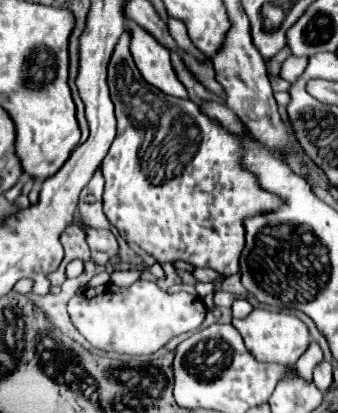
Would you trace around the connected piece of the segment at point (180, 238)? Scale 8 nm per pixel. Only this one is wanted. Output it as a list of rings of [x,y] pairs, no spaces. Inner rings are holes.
[[[128,30],[122,32],[114,52],[112,52],[112,58],[108,62],[108,86],[110,86],[110,96],[112,96],[112,102],[116,106],[116,120],[118,120],[118,134],[116,134],[116,140],[112,142],[106,158],[102,160],[102,174],[104,174],[104,180],[106,180],[106,188],[104,188],[104,214],[106,218],[110,220],[110,224],[120,232],[120,236],[130,244],[138,244],[142,250],[146,250],[148,254],[152,254],[158,262],[170,262],[170,260],[184,260],[184,262],[190,262],[194,266],[200,266],[200,268],[212,268],[224,276],[232,276],[238,272],[238,258],[240,258],[240,252],[244,248],[244,220],[250,218],[250,216],[258,216],[258,214],[266,214],[266,212],[274,212],[278,210],[284,200],[268,190],[264,190],[256,178],[254,172],[246,170],[242,166],[242,156],[244,156],[244,148],[242,148],[242,140],[240,136],[228,132],[224,126],[220,126],[220,122],[216,120],[210,120],[192,100],[180,100],[180,98],[172,98],[172,96],[166,96],[164,92],[152,88],[150,84],[146,84],[146,80],[142,78],[142,74],[138,72],[134,60],[132,60],[132,54],[130,54],[130,34]]]

